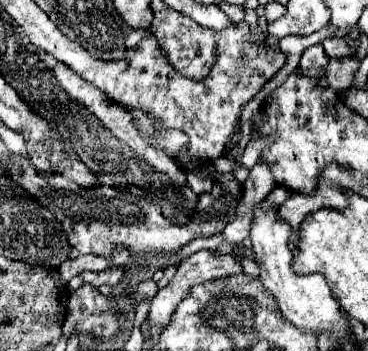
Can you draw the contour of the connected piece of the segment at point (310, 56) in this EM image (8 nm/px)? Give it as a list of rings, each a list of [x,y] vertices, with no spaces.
[[[320,43],[308,47],[308,49],[302,53],[302,59],[300,59],[300,67],[302,67],[302,69],[310,69],[310,67],[320,69],[320,67],[324,67],[326,63],[328,63],[328,55],[324,53],[324,49],[322,49]]]

